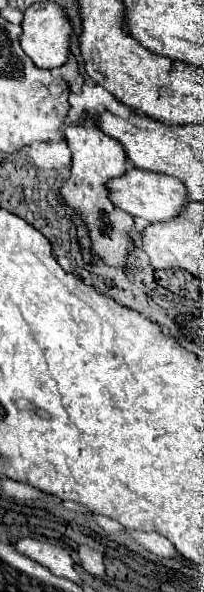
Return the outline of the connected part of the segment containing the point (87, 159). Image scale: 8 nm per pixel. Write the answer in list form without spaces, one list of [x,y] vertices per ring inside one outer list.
[[[92,123],[68,125],[64,129],[64,135],[72,151],[72,167],[70,179],[64,181],[60,187],[60,195],[66,205],[84,221],[92,241],[92,255],[96,255],[102,263],[110,267],[122,267],[128,263],[128,255],[134,247],[134,217],[126,211],[120,211],[108,199],[106,181],[112,177],[120,177],[126,171],[126,153],[116,139],[104,135]]]

